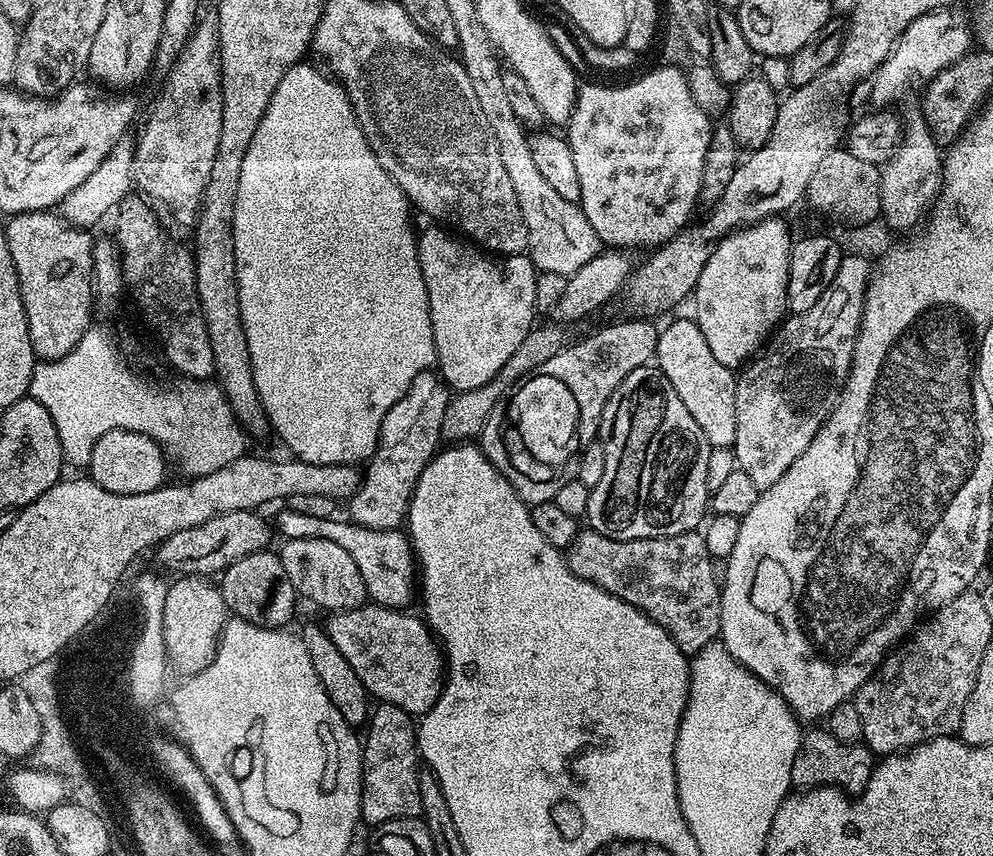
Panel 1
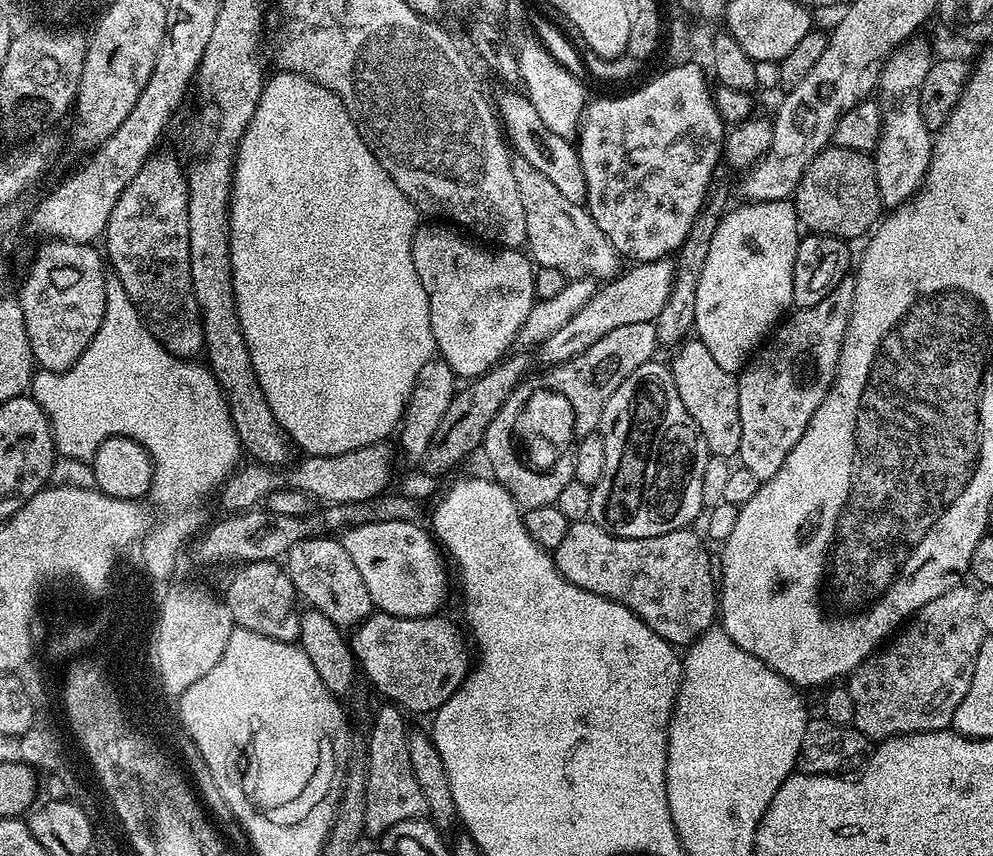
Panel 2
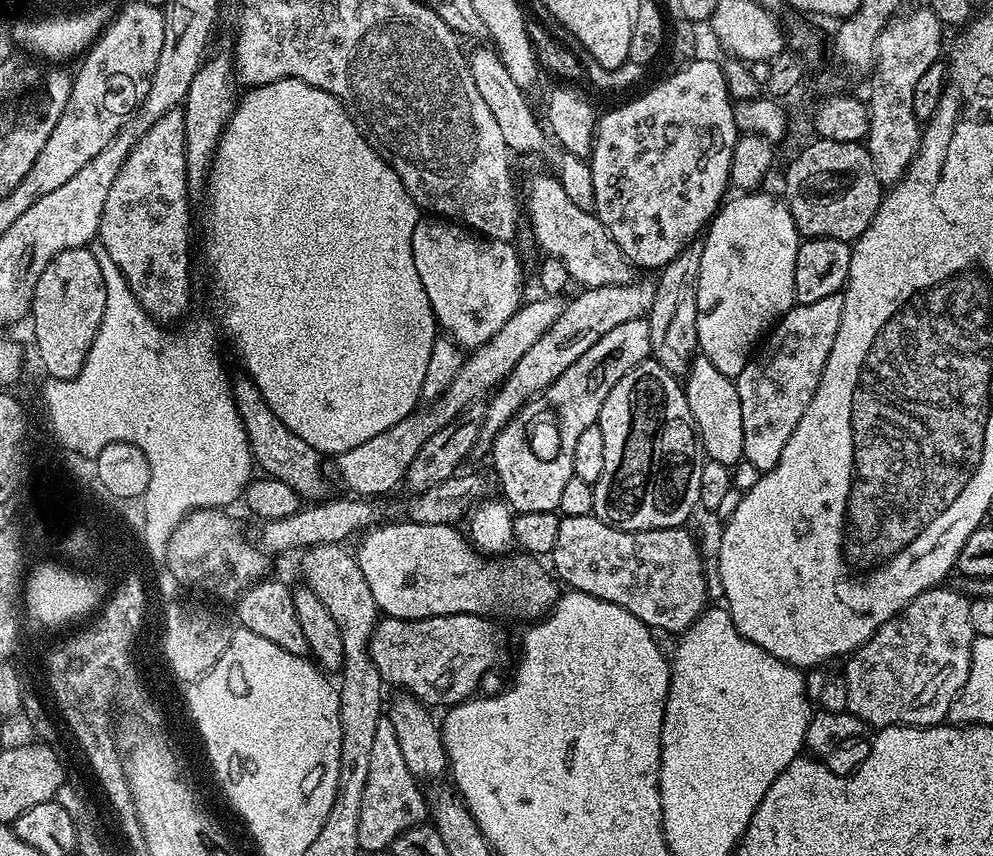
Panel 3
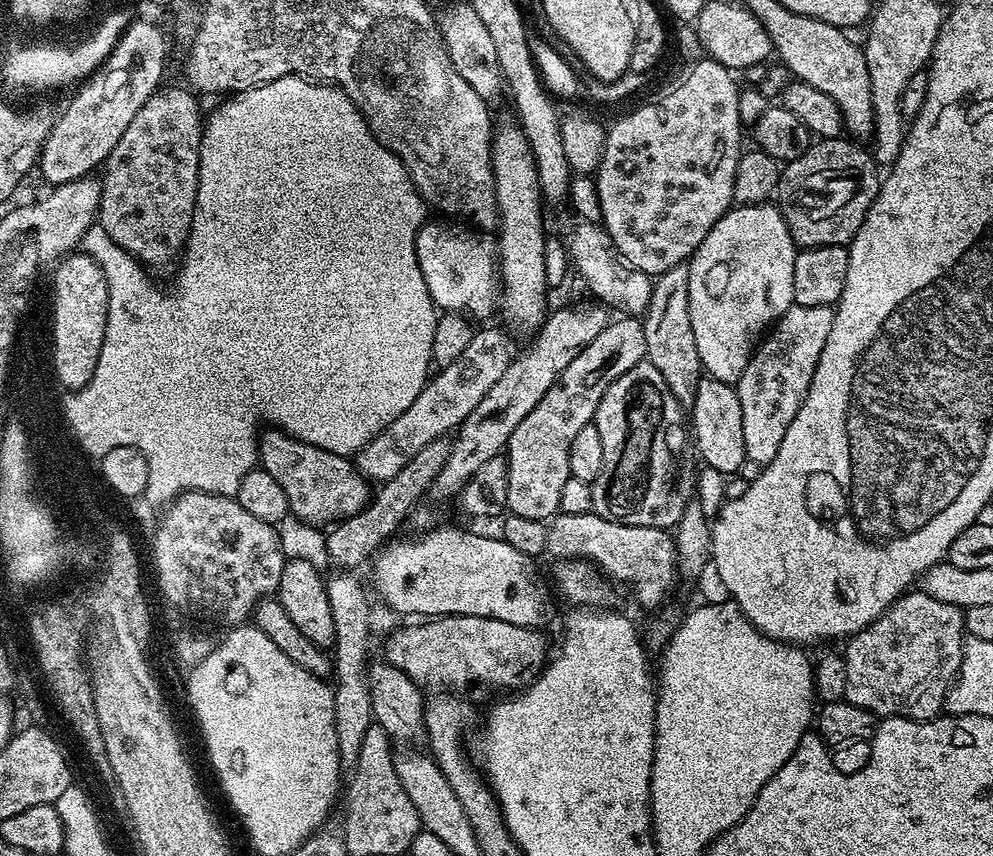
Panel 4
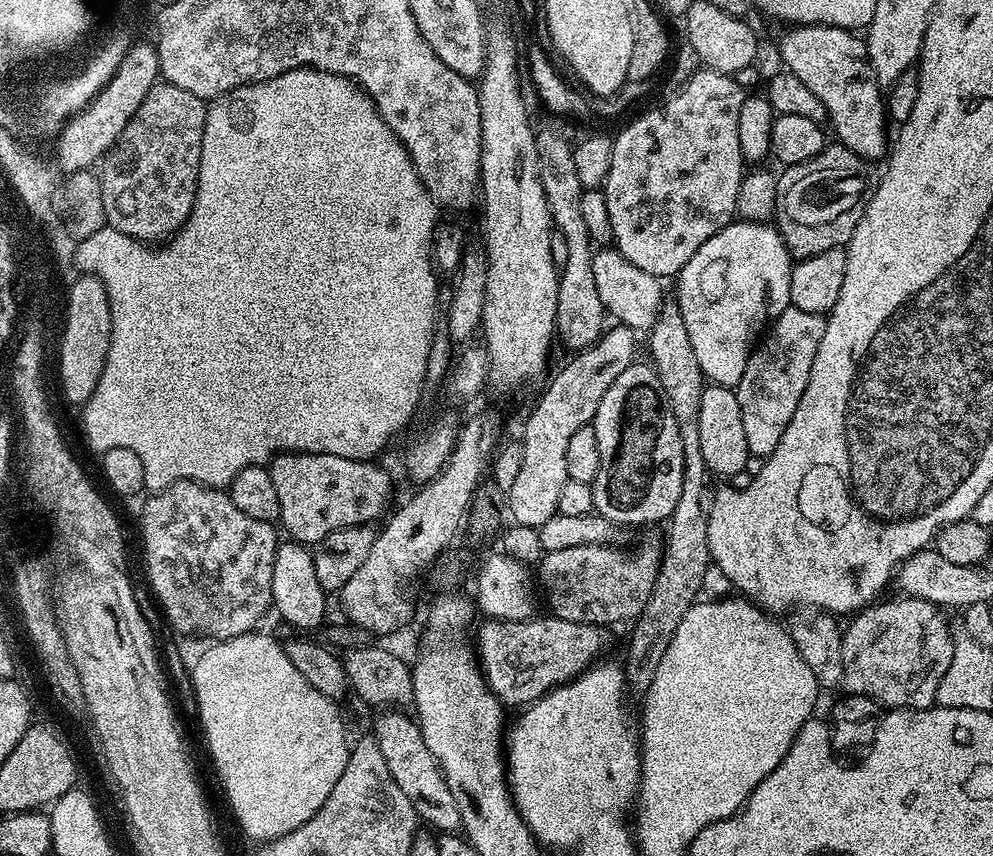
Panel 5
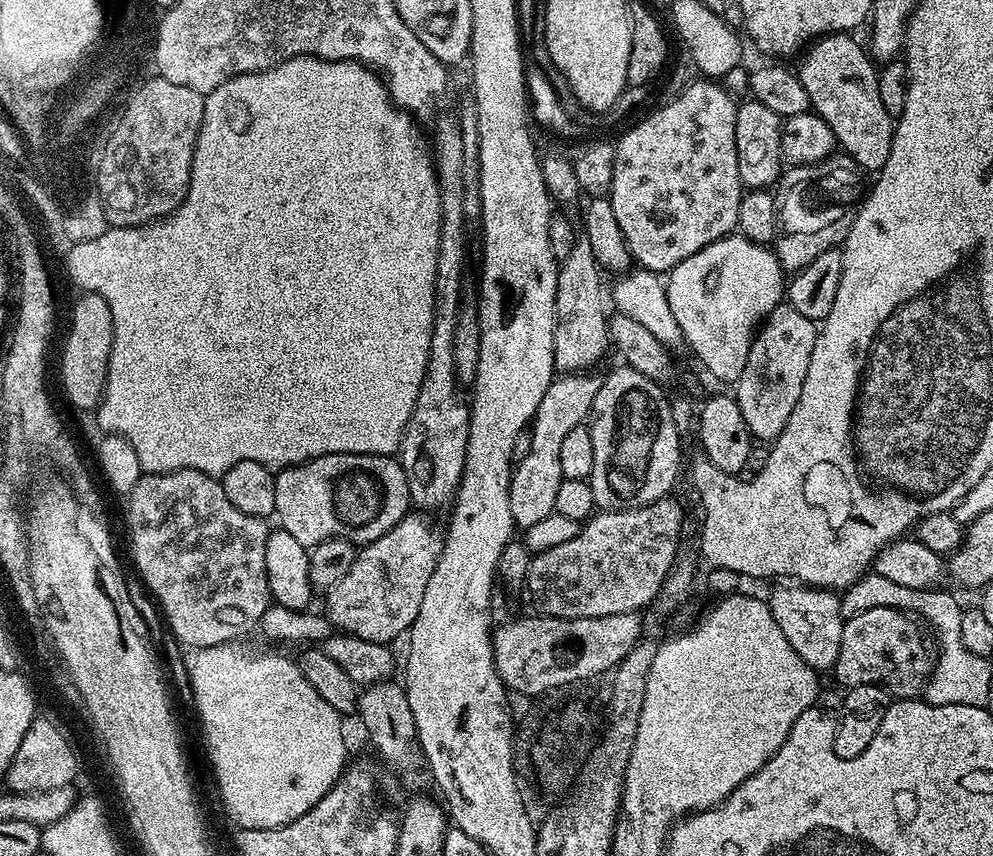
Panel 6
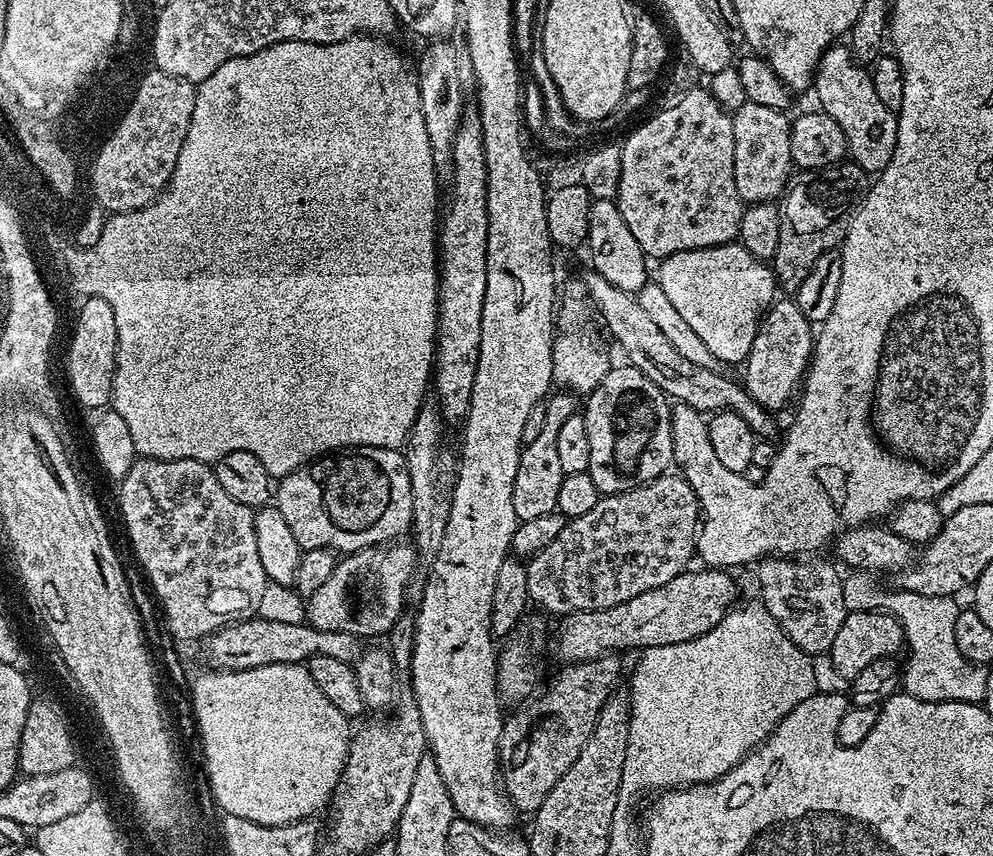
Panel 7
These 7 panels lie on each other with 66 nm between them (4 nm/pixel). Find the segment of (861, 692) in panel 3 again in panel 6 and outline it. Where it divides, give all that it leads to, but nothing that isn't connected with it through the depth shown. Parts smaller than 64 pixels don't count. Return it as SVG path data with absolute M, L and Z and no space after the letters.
M879 604L874 610L853 612L844 622L834 677L844 690L860 688L863 684L893 690L904 684L905 697L919 697L932 675L934 663L933 645L926 632L924 637L923 631L917 617L901 612L899 608L889 608L887 604Z

